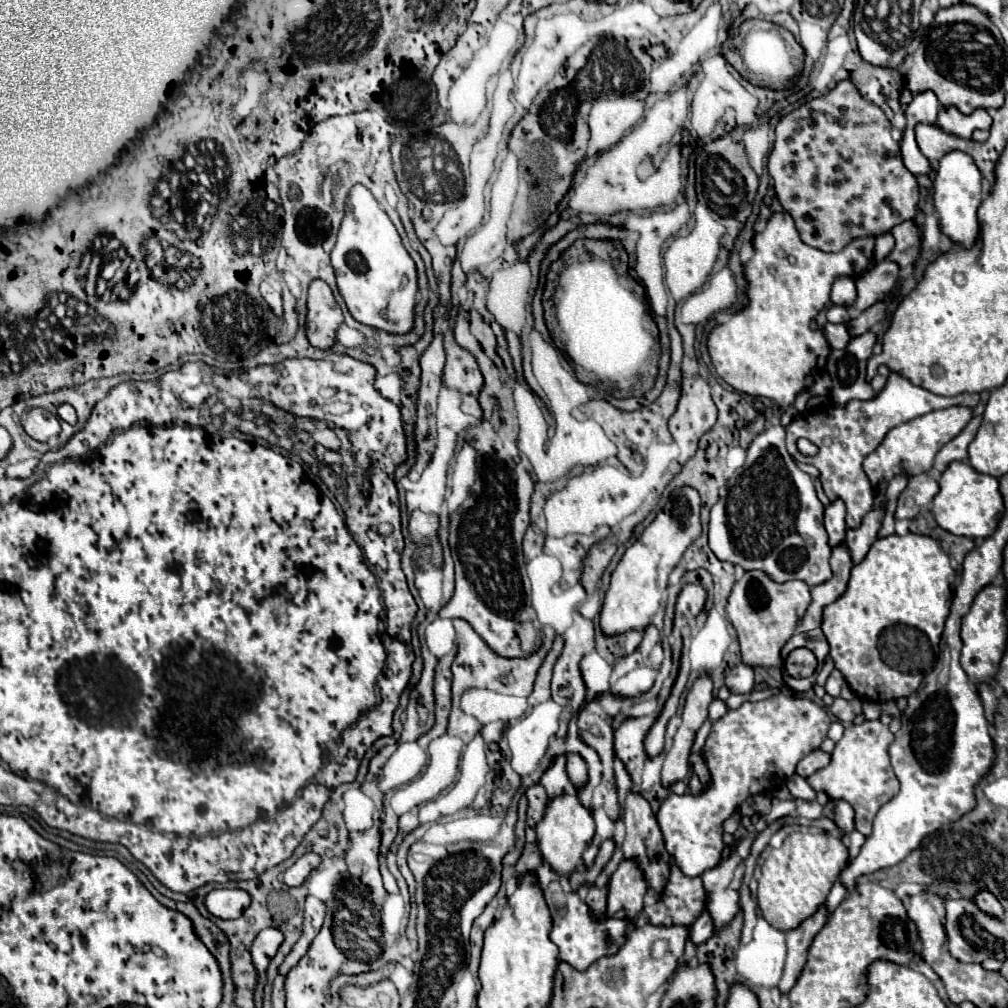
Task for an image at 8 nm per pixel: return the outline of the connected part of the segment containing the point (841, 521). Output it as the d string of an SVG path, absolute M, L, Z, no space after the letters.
M835 500L825 508L825 530L829 534L831 548L845 542L847 526L845 526L845 506L841 500Z

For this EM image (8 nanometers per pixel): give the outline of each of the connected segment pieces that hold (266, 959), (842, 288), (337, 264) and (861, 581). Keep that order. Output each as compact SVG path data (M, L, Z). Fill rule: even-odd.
M265 928L255 938L255 942L251 946L251 956L253 956L253 964L259 972L259 984L257 986L265 986L267 966L269 966L271 958L277 954L281 944L283 944L283 934L277 928Z
M837 278L831 290L831 302L839 306L851 306L857 298L855 282L851 278Z
M357 184L351 188L347 208L349 212L341 222L337 244L331 252L339 292L357 322L389 334L407 334L415 320L415 262L403 248L393 222L365 186Z
M911 532L907 536L893 534L877 540L871 546L865 560L851 570L851 580L845 594L823 610L821 626L831 646L829 656L833 658L835 668L843 674L843 678L857 696L881 704L887 700L895 700L899 696L911 696L919 688L925 674L933 670L933 664L940 652L939 642L943 634L943 624L951 608L953 584L955 570L951 568L951 560L941 550L939 542L929 536ZM865 654L871 658L869 664L861 664L861 656Z

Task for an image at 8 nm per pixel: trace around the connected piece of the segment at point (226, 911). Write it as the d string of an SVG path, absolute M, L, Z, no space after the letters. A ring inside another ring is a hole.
M219 888L219 890L211 890L207 894L207 900L205 900L207 910L213 916L225 918L225 920L239 918L239 914L243 914L243 910L249 904L251 904L251 896L245 890L239 890L239 888Z

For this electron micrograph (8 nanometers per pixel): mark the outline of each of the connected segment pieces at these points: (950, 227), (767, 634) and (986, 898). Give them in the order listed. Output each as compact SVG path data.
M951 150L939 160L939 170L935 176L935 208L939 212L941 230L959 246L971 248L979 236L977 208L981 204L981 172L975 160L961 150Z
M759 570L745 572L743 578L735 582L727 608L725 608L727 618L737 630L743 664L751 668L777 666L781 660L781 650L785 642L795 634L799 618L803 618L809 602L811 602L809 586L801 580L777 584Z
M979 890L979 894L975 894L973 900L975 900L975 904L977 904L983 912L987 912L987 914L991 914L991 916L997 916L997 918L1003 918L1003 906L1001 906L1001 902L995 898L995 894L991 894L989 890Z

